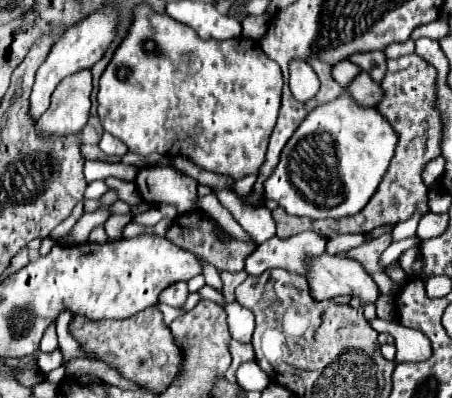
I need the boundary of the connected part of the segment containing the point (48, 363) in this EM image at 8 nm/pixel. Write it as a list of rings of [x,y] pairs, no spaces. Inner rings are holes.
[[[56,349],[54,353],[46,355],[46,353],[38,353],[38,367],[40,367],[40,373],[42,373],[42,379],[46,381],[46,375],[52,371],[52,369],[58,369],[62,365],[62,355],[60,351]]]

